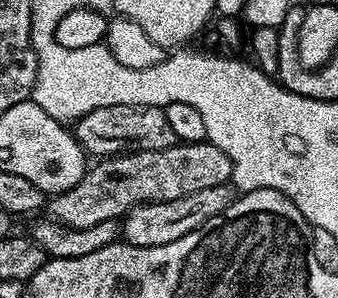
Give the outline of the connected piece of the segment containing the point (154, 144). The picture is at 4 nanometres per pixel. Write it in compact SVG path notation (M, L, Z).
M115 104L107 108L95 108L77 119L75 133L78 144L89 156L118 156L126 152L171 148L178 143L175 132L171 132L171 124L167 124L165 111L160 106Z

